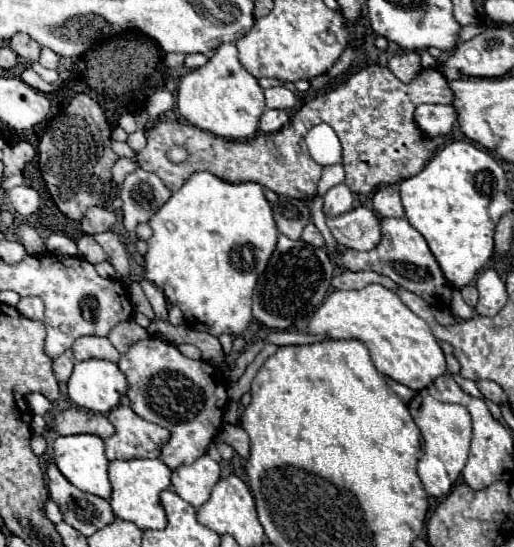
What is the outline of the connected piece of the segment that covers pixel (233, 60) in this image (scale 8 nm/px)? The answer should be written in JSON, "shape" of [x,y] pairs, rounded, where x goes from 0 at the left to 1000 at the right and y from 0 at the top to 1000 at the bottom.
{"shape":[[[453,79],[430,82],[403,119],[364,133],[344,159],[344,199],[379,232],[438,254],[477,254],[496,247],[504,214],[516,203],[512,163],[500,144],[465,115]]]}

